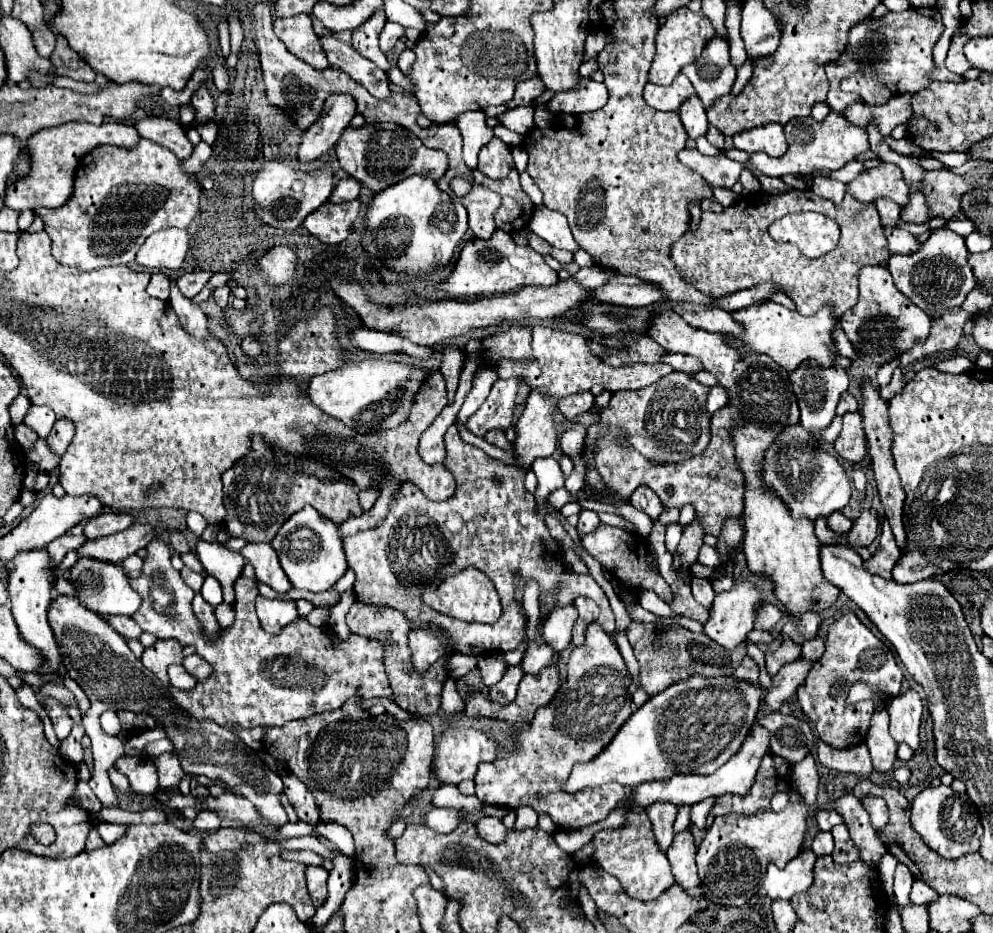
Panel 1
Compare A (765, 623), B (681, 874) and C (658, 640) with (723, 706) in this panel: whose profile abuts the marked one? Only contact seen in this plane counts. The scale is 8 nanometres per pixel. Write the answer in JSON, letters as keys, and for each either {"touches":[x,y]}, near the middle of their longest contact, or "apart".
{"A":"apart","B":"apart","C":{"touches":[687,677]}}

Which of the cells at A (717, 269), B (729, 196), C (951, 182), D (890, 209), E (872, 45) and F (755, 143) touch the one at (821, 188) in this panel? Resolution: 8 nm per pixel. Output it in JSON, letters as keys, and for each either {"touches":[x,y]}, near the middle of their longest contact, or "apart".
{"A":{"touches":[827,197]},"B":"apart","C":"apart","D":"apart","E":"apart","F":"apart"}

